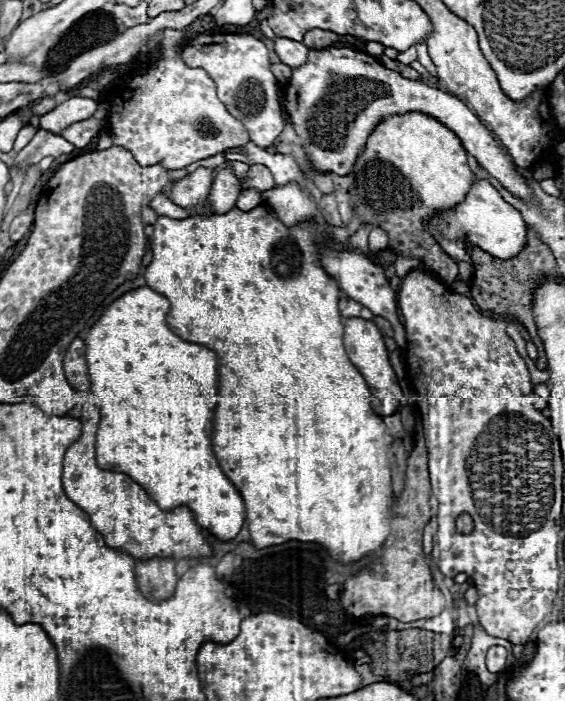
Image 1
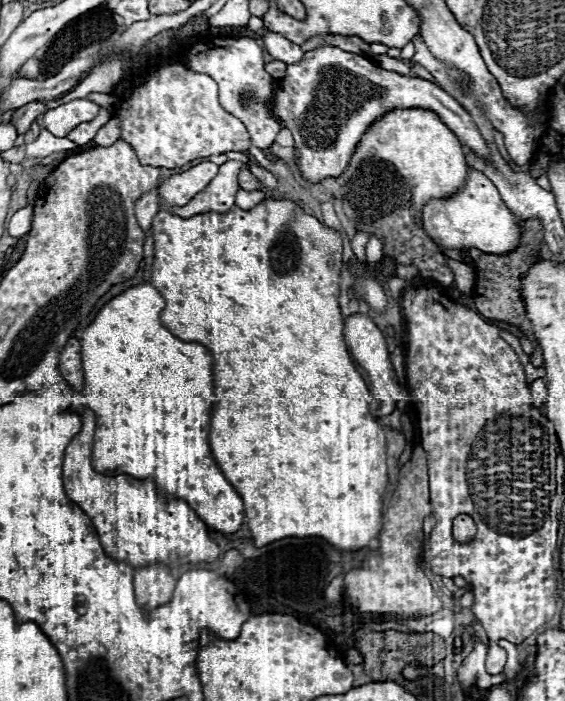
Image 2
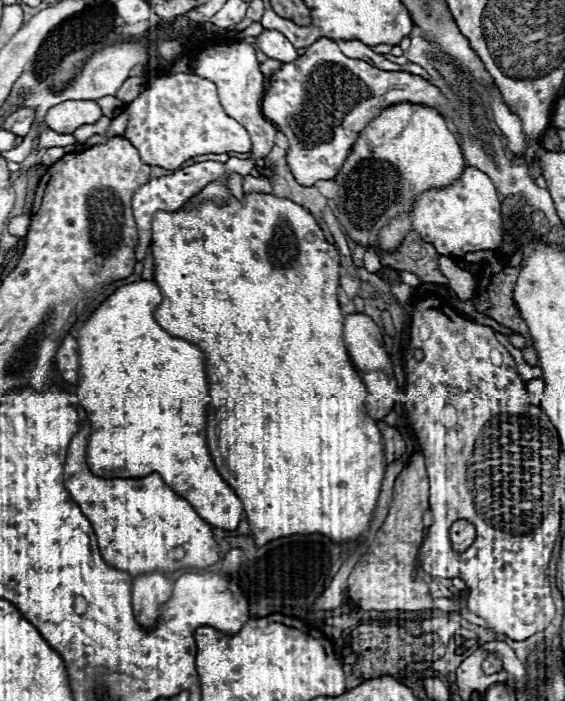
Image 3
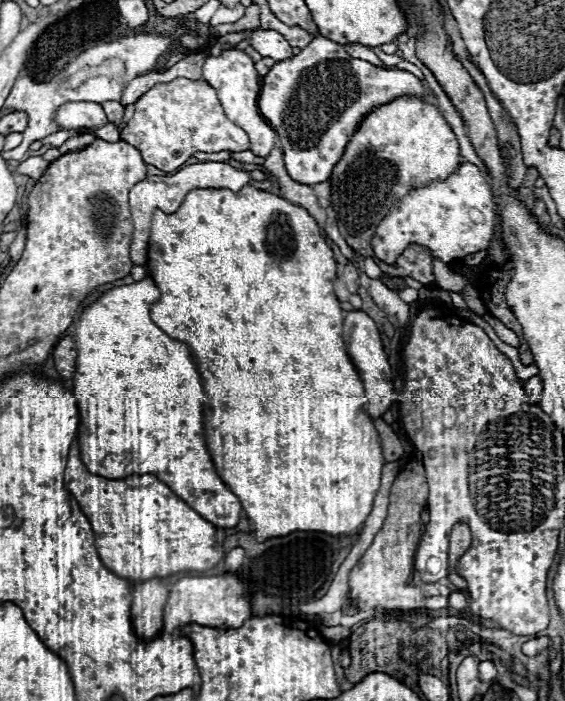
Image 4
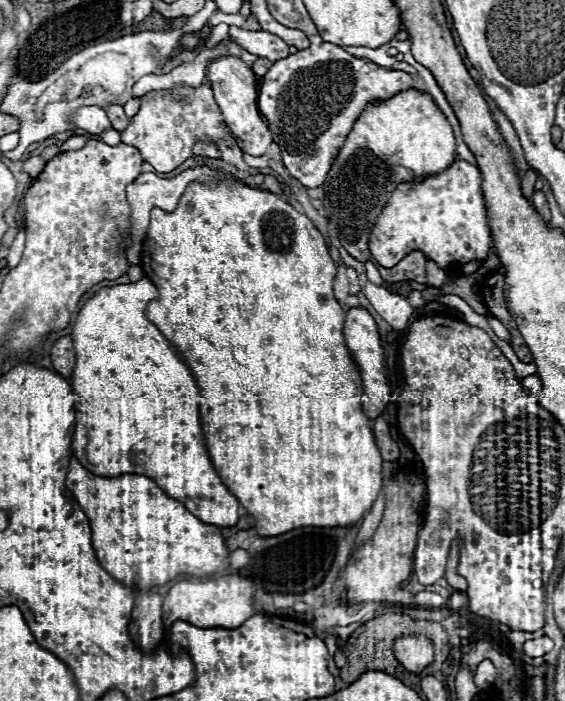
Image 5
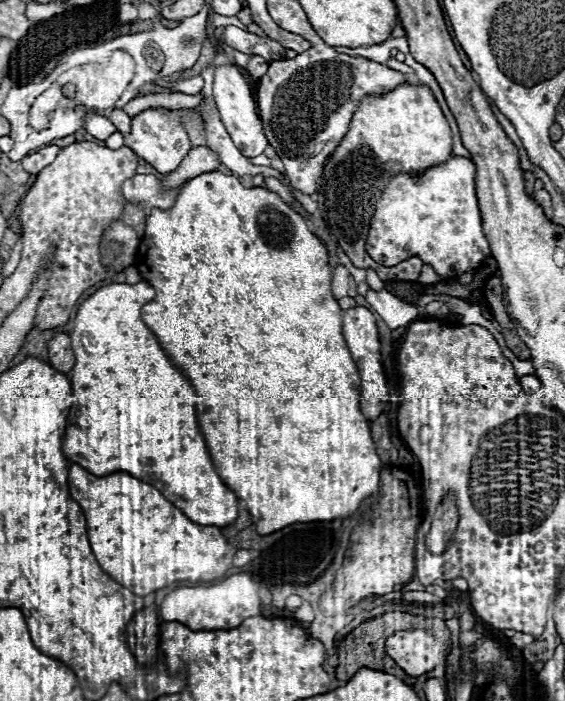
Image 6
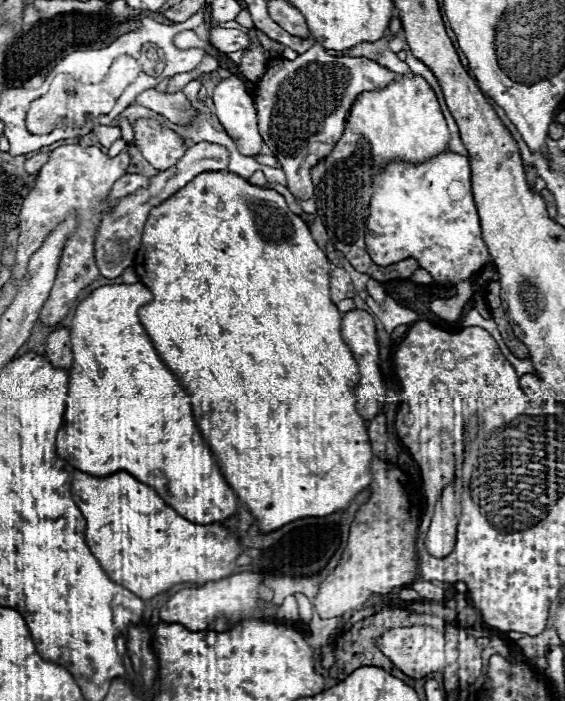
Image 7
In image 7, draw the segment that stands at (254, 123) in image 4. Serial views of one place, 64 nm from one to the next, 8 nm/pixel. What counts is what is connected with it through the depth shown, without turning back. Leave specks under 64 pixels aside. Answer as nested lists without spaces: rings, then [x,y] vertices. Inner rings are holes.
[[[230,78],[226,82],[216,84],[214,94],[216,116],[226,128],[226,132],[236,140],[236,146],[242,154],[254,156],[264,146],[258,124],[256,124],[256,108],[254,100],[238,78]]]

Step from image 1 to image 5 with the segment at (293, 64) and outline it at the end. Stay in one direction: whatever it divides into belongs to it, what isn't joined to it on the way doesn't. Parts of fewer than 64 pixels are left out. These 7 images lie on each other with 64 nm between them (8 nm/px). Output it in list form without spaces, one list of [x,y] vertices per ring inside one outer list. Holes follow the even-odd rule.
[[[230,26],[230,40],[242,46],[242,50],[248,50],[250,54],[256,54],[260,58],[268,58],[272,62],[288,56],[288,44],[284,44],[278,36],[264,30],[250,32],[250,30]]]

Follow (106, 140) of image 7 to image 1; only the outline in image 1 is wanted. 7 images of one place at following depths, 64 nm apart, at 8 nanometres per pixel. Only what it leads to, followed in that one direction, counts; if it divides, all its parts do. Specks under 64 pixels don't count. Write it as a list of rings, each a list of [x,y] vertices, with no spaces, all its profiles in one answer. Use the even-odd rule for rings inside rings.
[[[70,98],[60,106],[56,106],[52,112],[40,116],[40,128],[54,134],[62,134],[64,128],[92,118],[96,112],[96,106],[98,104],[90,98]]]

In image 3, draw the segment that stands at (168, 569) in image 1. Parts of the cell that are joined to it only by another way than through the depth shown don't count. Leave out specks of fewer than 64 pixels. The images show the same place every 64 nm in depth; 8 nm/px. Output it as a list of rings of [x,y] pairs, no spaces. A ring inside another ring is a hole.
[[[160,572],[142,574],[132,584],[132,608],[140,626],[146,630],[156,626],[162,604],[172,596],[172,580]]]

